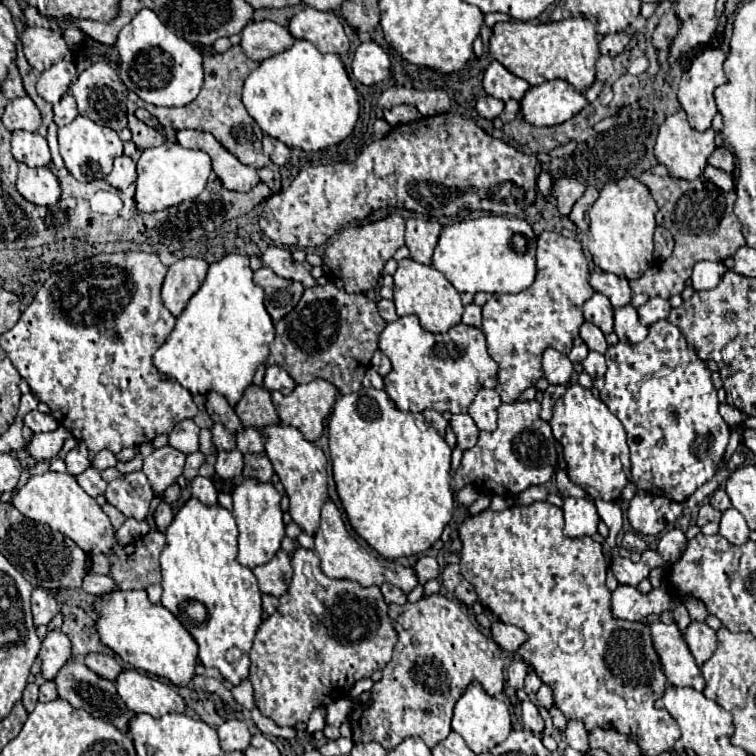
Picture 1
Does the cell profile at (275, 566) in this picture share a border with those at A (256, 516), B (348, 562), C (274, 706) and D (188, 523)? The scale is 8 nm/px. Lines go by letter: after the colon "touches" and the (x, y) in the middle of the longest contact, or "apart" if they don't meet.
A: touches (266, 562)
B: apart
C: touches (291, 576)
D: touches (257, 581)

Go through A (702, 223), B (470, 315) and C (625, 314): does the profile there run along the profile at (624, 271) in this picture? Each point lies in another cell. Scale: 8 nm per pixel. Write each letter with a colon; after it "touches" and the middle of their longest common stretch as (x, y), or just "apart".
A: touches (652, 198)
B: apart
C: apart

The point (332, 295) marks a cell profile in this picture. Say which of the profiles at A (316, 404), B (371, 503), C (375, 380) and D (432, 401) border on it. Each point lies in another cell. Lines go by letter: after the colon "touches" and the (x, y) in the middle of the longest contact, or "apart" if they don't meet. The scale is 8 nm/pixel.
A: touches (324, 380)
B: touches (351, 391)
C: touches (364, 375)
D: touches (380, 334)

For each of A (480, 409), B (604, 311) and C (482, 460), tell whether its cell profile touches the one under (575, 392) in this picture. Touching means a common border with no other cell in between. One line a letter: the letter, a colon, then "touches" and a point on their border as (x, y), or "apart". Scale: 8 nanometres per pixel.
A: apart
B: apart
C: touches (551, 431)

